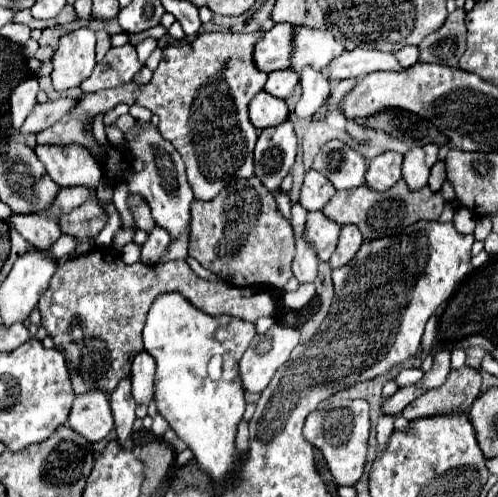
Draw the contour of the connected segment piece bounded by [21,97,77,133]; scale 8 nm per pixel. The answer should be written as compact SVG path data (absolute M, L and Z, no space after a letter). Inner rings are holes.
M59 97L47 103L35 103L29 119L25 119L21 127L21 133L39 133L47 129L49 125L57 123L63 115L71 113L75 105L77 105L77 99L71 99L71 97Z

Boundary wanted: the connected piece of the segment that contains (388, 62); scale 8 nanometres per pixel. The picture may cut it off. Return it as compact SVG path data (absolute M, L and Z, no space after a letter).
M357 47L353 51L345 51L339 59L331 61L327 67L327 77L329 79L347 79L347 77L361 77L373 71L393 71L393 69L403 69L391 53L375 51L375 49L363 49Z

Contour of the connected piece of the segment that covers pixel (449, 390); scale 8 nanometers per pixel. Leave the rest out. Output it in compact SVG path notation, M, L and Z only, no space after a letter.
M471 367L453 369L439 389L423 393L423 397L417 397L411 405L407 405L407 409L403 409L403 417L411 421L415 417L469 411L471 403L479 395L479 389L481 375L477 369Z

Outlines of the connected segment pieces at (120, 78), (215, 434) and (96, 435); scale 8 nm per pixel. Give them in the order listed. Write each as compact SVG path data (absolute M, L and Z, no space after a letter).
M131 43L123 47L111 47L101 63L95 65L93 73L81 83L83 93L93 93L99 89L119 87L123 83L129 83L143 63L137 59L137 51Z
M161 293L151 309L147 311L147 321L143 329L145 351L155 357L157 373L155 373L155 403L165 421L173 427L173 431L187 443L193 451L199 467L215 481L225 481L225 477L235 469L237 453L235 453L235 431L237 423L245 413L245 389L239 381L239 357L247 351L247 345L255 337L255 323L247 323L243 319L231 315L207 315L191 301L185 301L179 293Z
M81 393L75 397L69 427L81 433L89 443L99 443L113 429L113 415L109 407L109 393Z

